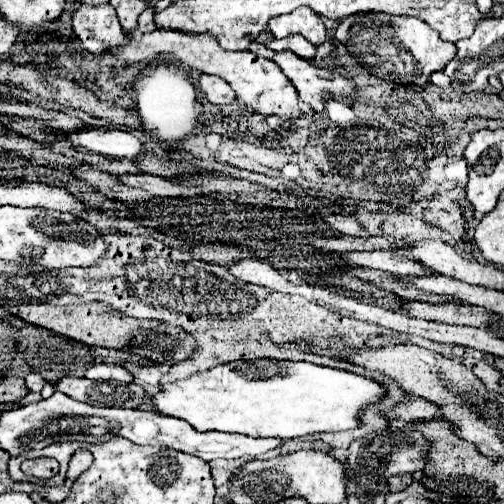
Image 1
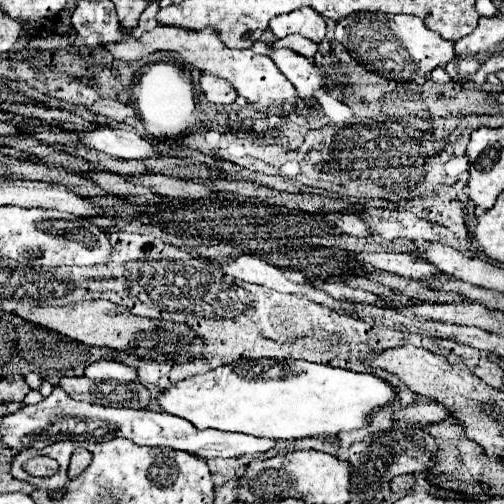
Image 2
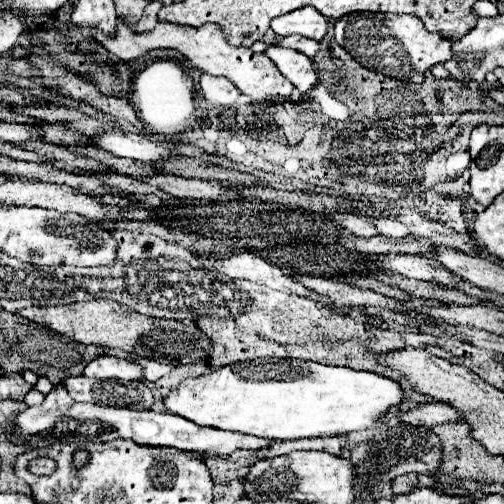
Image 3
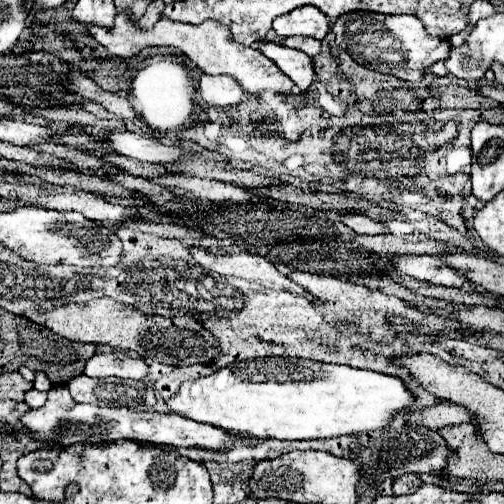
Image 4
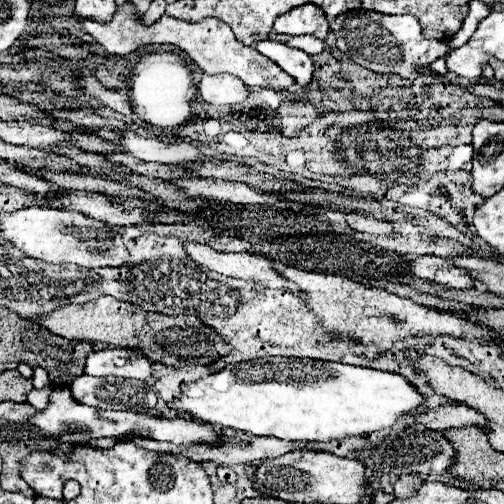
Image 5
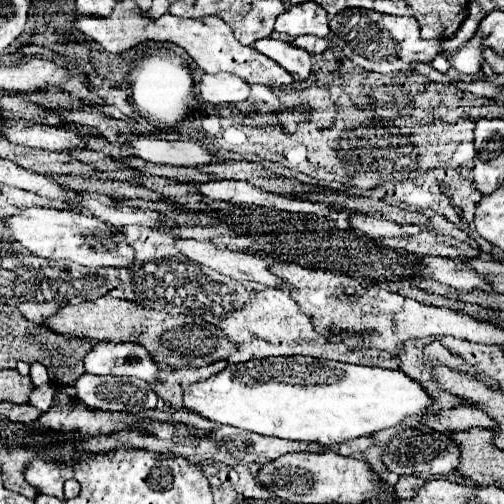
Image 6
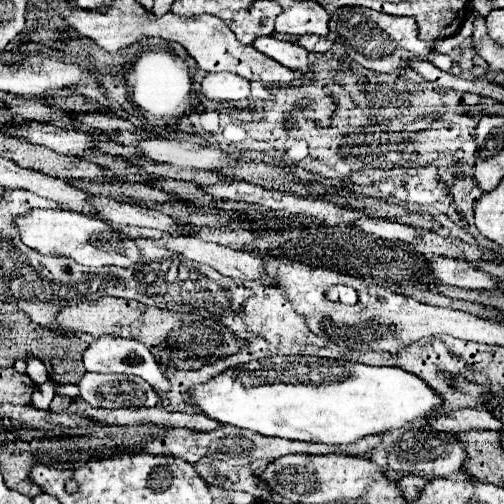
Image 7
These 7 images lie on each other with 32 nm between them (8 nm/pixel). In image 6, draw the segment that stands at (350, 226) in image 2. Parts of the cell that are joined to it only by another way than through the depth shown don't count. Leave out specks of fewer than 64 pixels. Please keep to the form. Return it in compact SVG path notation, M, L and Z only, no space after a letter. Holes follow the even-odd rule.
M364 214L352 216L350 226L358 228L360 232L374 236L374 238L410 238L410 234L400 224L394 224L388 220L378 220L378 218L364 216Z

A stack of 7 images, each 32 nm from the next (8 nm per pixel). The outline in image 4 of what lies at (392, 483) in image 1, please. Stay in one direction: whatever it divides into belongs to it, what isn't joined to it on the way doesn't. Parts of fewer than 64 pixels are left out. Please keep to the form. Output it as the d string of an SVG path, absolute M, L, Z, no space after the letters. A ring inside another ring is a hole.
M404 474L400 478L394 480L394 496L404 496L404 494L412 494L416 492L416 488L420 486L420 478L416 474Z

